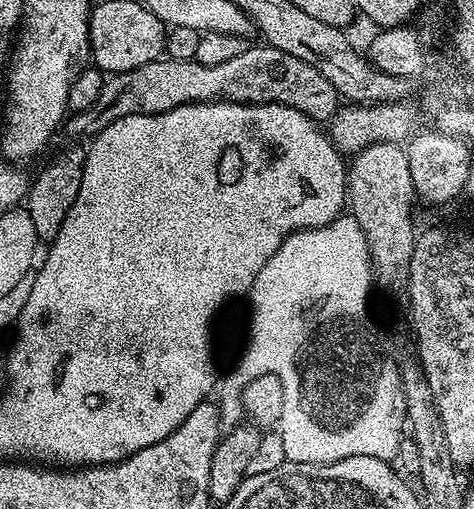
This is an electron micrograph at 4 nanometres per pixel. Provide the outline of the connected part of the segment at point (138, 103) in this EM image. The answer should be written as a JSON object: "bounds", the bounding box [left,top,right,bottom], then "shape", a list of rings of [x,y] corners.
{"bounds":[65,46,341,134],"shape":[[[270,46],[262,47],[244,47],[243,52],[237,54],[237,58],[229,58],[229,62],[221,62],[221,66],[205,66],[197,63],[195,59],[160,58],[145,66],[137,66],[137,70],[125,70],[108,75],[101,86],[101,98],[97,98],[97,102],[93,102],[93,106],[89,106],[87,112],[74,113],[66,121],[65,128],[71,132],[94,134],[126,116],[156,116],[173,110],[177,106],[205,104],[217,100],[229,100],[233,104],[280,104],[298,112],[304,112],[316,122],[329,122],[341,106],[341,97],[339,91],[333,86],[333,82],[329,82],[329,78],[325,78],[321,70],[313,70],[309,62],[301,62],[301,58],[293,58],[293,54],[285,54],[285,50],[277,50]]]}

